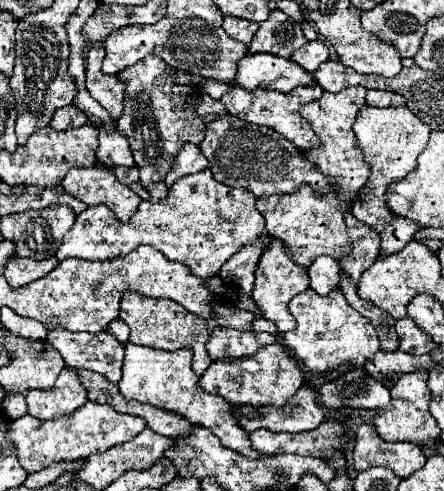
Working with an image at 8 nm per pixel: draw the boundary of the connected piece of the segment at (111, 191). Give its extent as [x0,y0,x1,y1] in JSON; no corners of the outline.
[62,167,142,221]

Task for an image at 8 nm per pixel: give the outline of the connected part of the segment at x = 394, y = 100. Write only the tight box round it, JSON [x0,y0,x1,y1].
[366,91,406,107]

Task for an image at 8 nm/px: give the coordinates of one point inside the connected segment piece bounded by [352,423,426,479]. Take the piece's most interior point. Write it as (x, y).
(369, 450)

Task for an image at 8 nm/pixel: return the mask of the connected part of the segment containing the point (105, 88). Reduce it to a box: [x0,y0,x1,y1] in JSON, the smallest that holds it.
[86,47,124,121]

